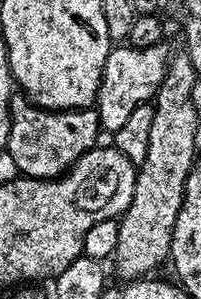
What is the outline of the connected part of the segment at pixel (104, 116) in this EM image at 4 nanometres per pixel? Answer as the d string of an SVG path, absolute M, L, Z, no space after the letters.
M124 43L111 49L104 64L100 90L94 102L94 108L100 114L101 130L115 135L118 127L122 127L126 119L130 119L134 107L149 104L155 98L169 63L170 50L168 51L166 46L167 44L161 43L154 47L136 49Z

